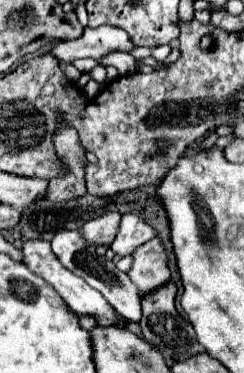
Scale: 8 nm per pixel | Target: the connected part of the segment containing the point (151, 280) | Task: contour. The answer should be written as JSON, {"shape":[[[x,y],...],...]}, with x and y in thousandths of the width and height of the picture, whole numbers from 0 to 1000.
{"shape":[[[643,638],[570,660],[537,686],[545,686],[545,708],[520,735],[561,767],[578,799],[643,777],[660,761],[693,756],[701,735],[684,718],[684,686]]]}

